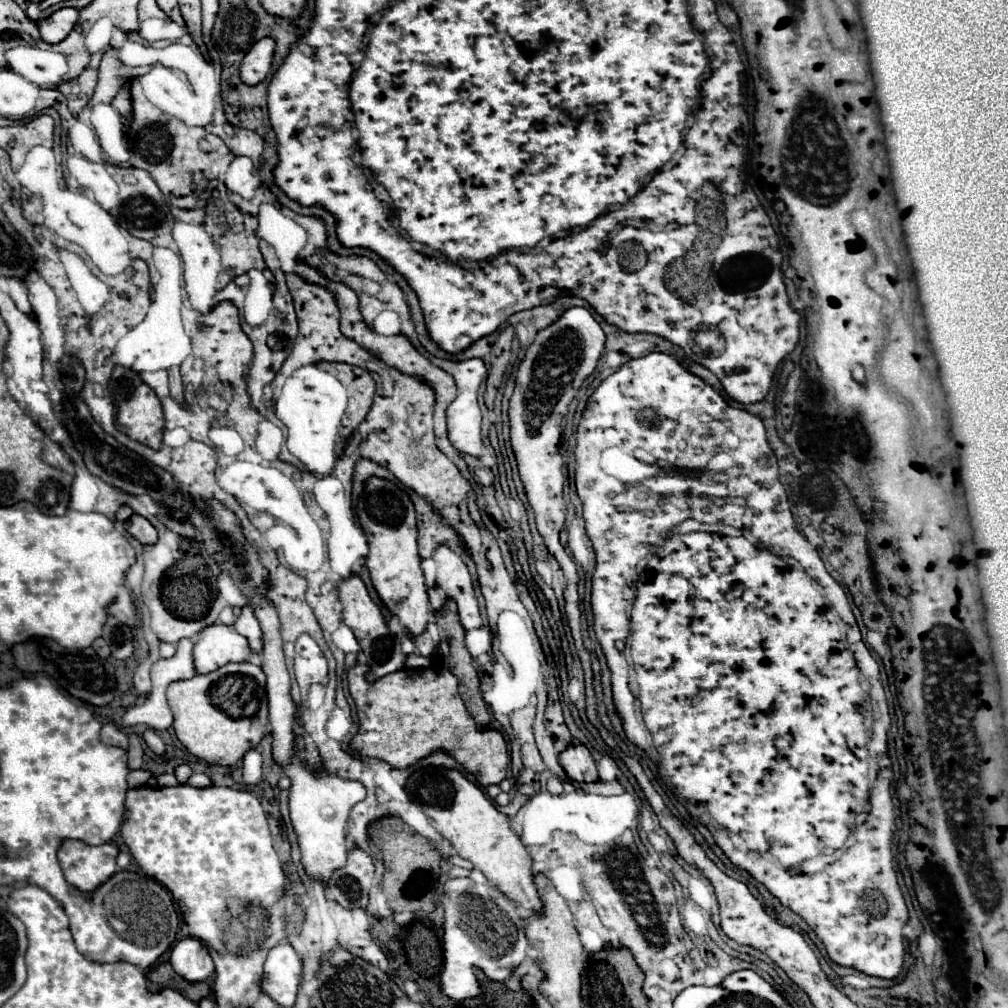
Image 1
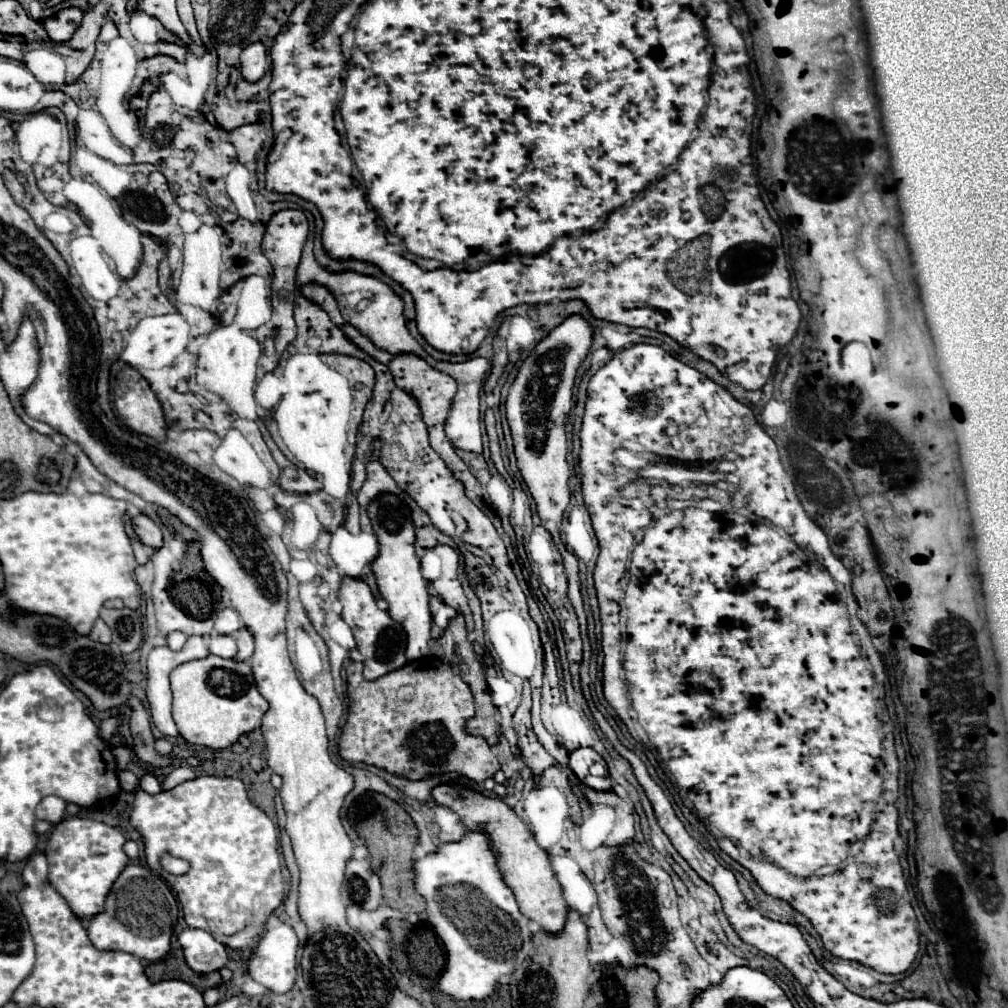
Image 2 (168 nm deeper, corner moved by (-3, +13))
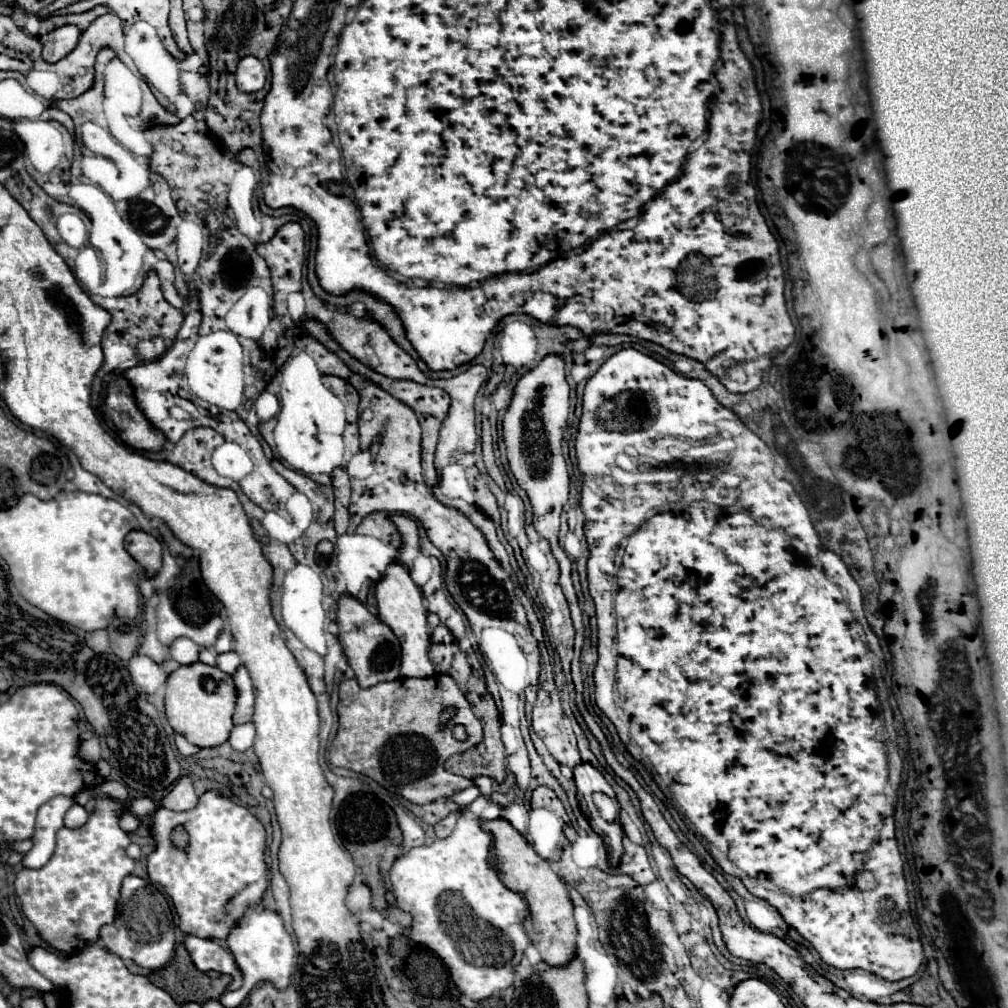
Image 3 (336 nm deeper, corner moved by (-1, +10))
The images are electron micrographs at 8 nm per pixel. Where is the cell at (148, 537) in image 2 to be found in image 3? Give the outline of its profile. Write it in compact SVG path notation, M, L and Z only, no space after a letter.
M131 531L125 539L125 549L129 555L145 569L147 577L155 577L161 569L161 545L145 531Z

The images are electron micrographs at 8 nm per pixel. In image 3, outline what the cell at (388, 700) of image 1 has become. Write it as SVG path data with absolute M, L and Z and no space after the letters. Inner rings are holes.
M435 675L435 677L429 677L429 679L395 679L395 681L389 681L389 683L373 685L369 689L361 689L355 679L343 681L339 685L337 715L339 715L339 729L337 729L337 735L333 739L331 755L329 755L329 761L335 767L343 767L343 769L351 769L355 773L363 773L363 775L371 777L373 781L377 781L387 791L401 795L415 805L425 805L425 803L431 803L431 801L441 799L441 797L451 797L453 793L473 785L471 779L451 775L443 769L443 763L451 755L467 751L483 739L483 730L479 719L473 715L467 699L463 697L457 683L449 675ZM449 705L457 707L457 715L451 719L451 723L441 727L439 715ZM455 725L465 727L465 731L467 731L465 741L457 741L453 737L451 729Z

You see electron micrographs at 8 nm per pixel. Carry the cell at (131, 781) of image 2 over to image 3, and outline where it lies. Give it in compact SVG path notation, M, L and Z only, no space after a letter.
M105 781L99 787L95 787L93 793L107 793L111 799L119 799L119 801L127 799L127 789L119 781Z

